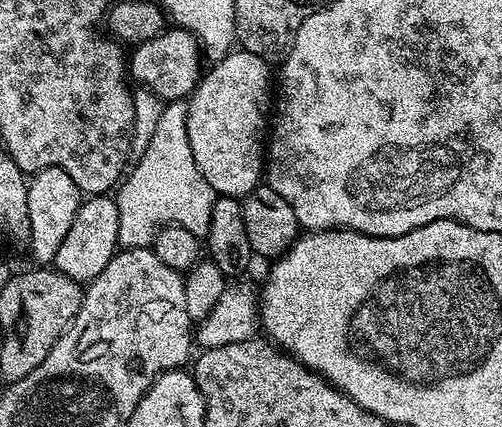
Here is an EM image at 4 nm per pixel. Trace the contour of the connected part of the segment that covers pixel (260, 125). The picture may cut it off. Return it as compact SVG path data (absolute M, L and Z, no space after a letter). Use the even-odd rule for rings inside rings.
M235 49L212 64L213 71L206 70L203 78L193 88L187 99L189 145L199 165L199 173L205 175L207 185L221 197L240 200L250 195L263 179L263 160L267 150L267 120L271 115L271 87L269 91L270 64L255 53Z

